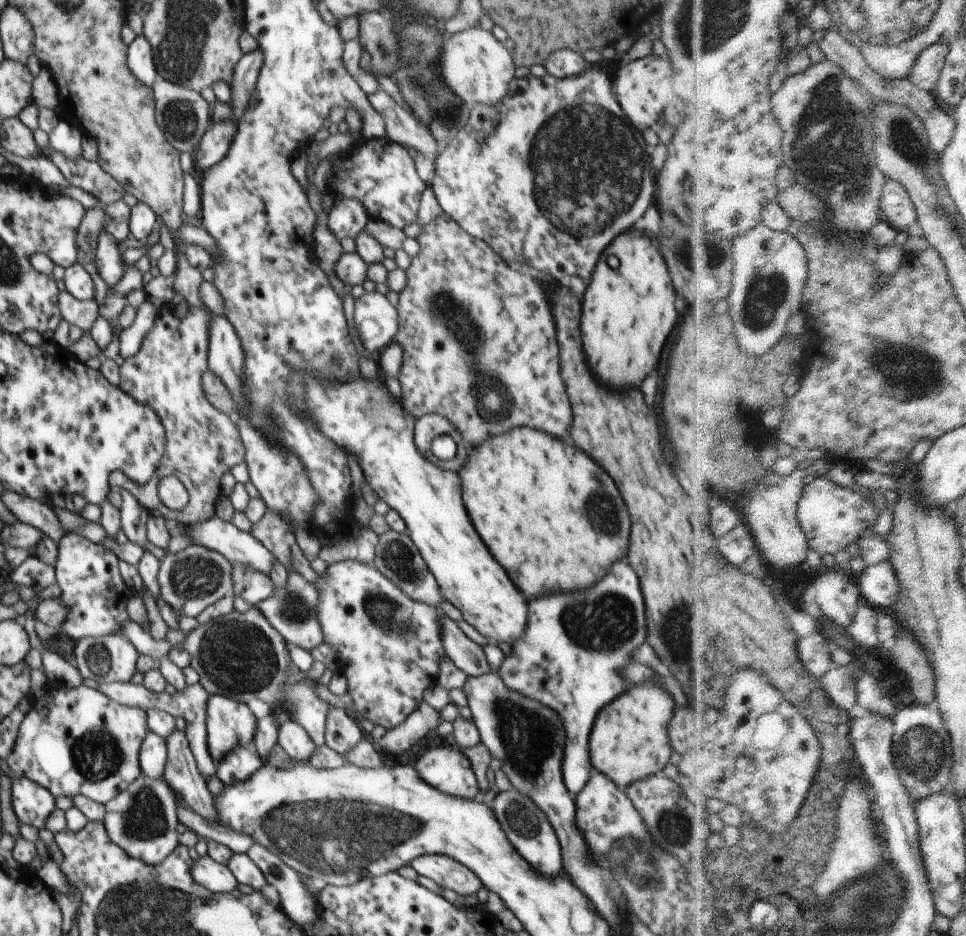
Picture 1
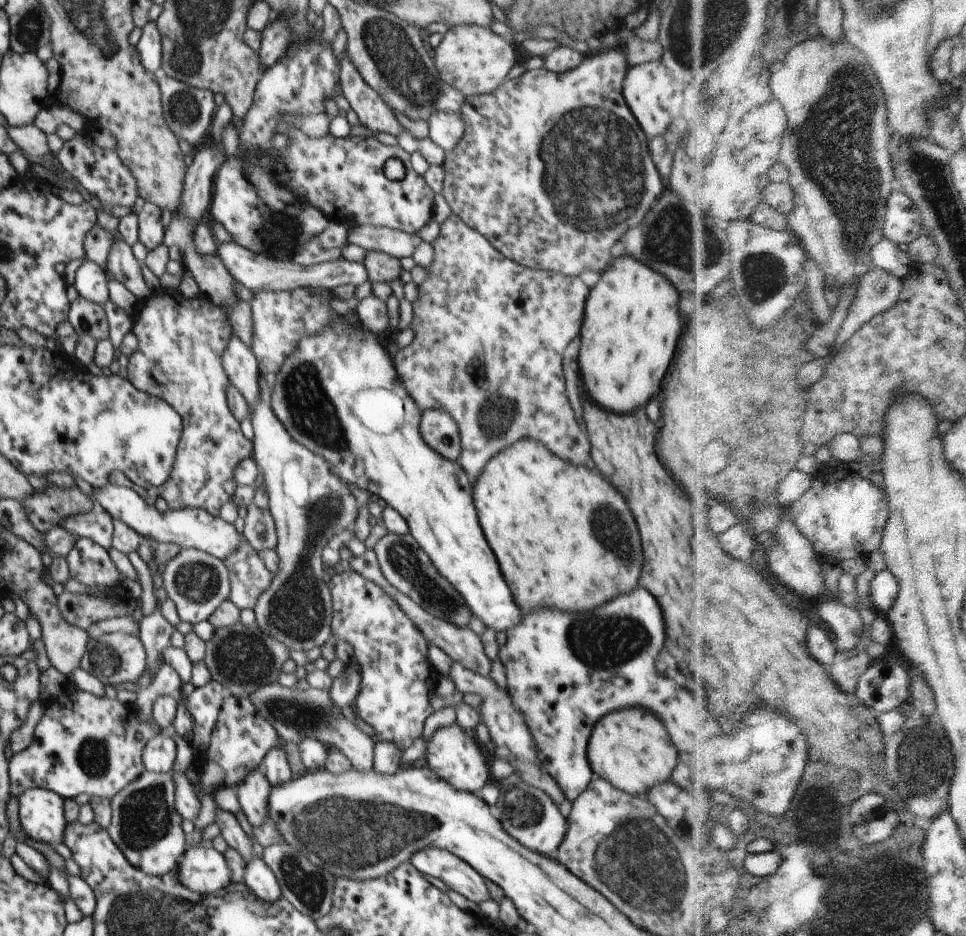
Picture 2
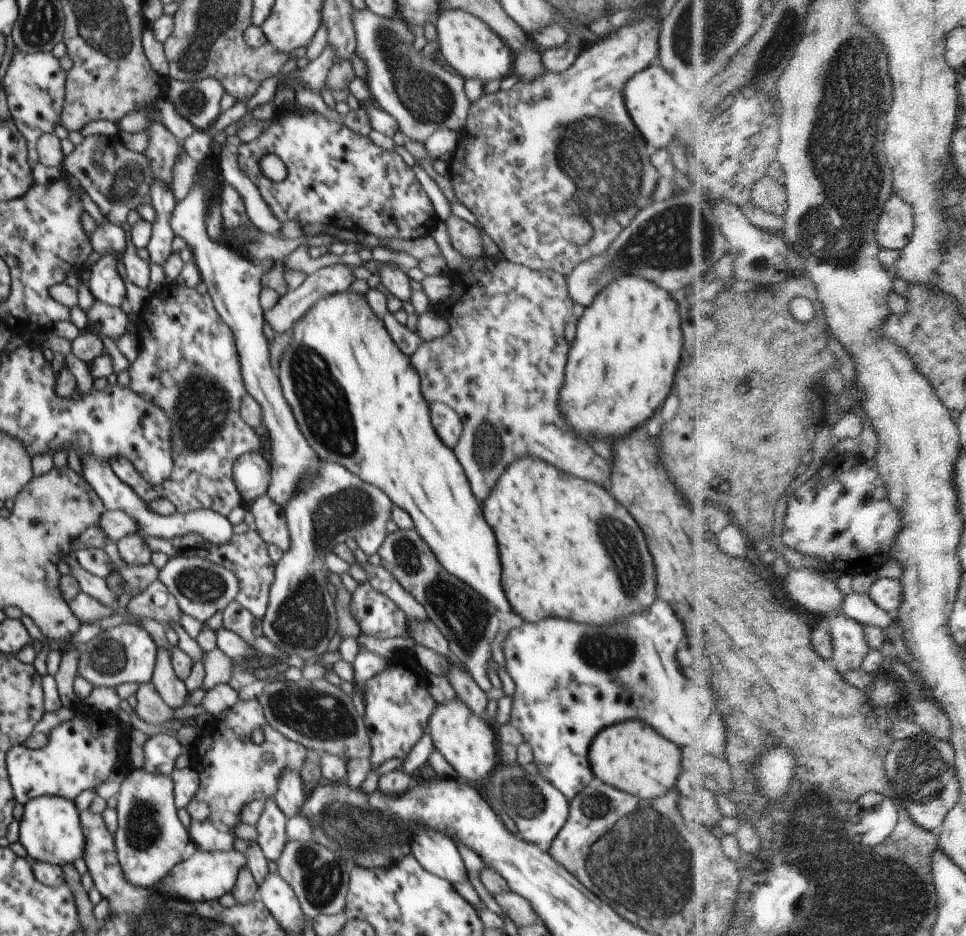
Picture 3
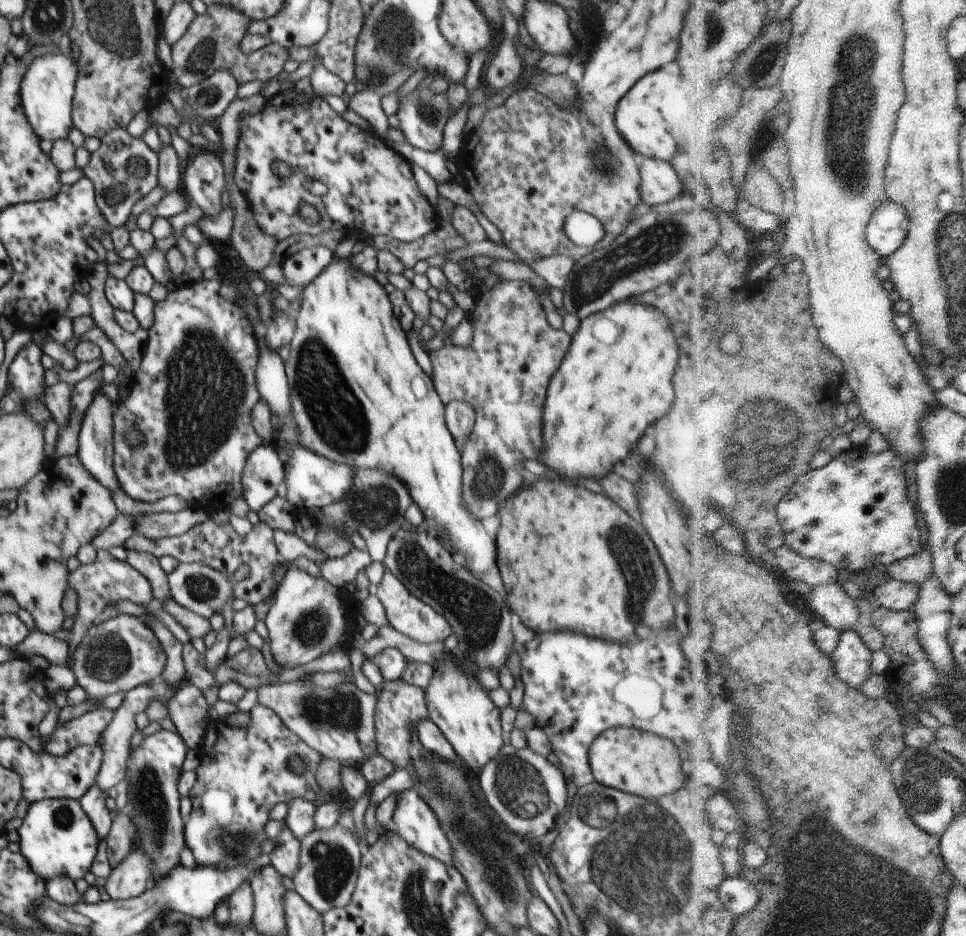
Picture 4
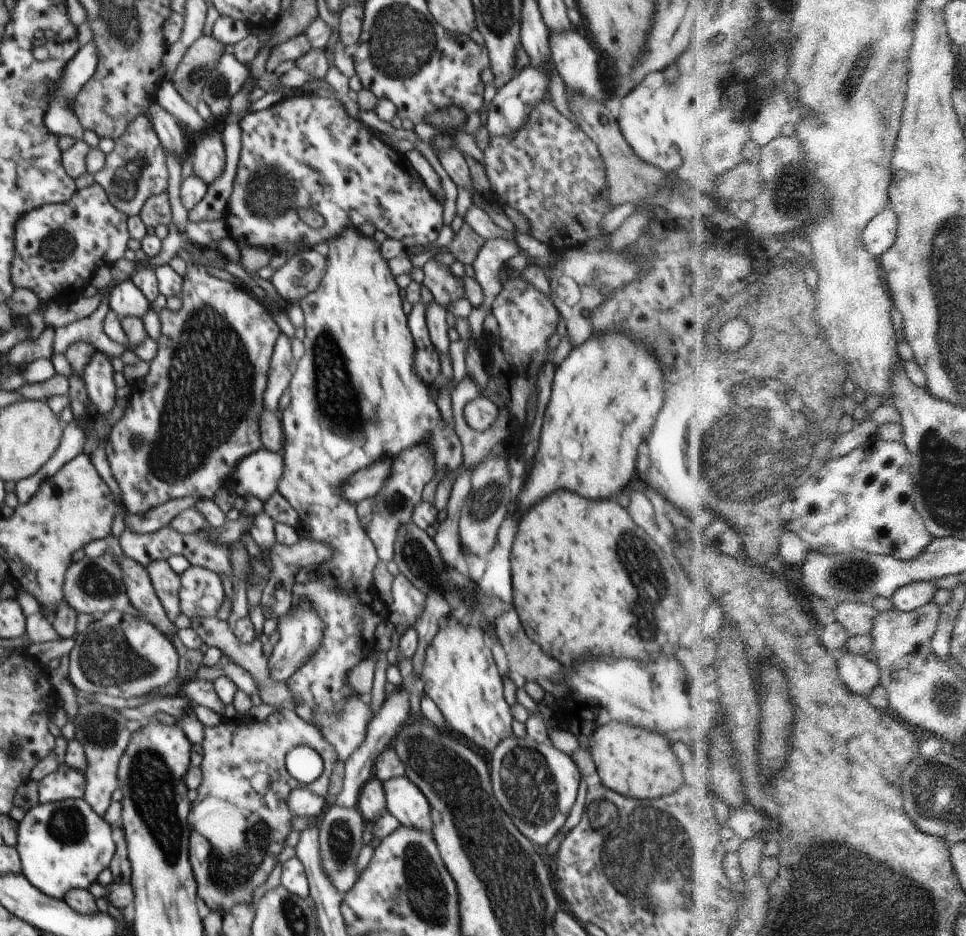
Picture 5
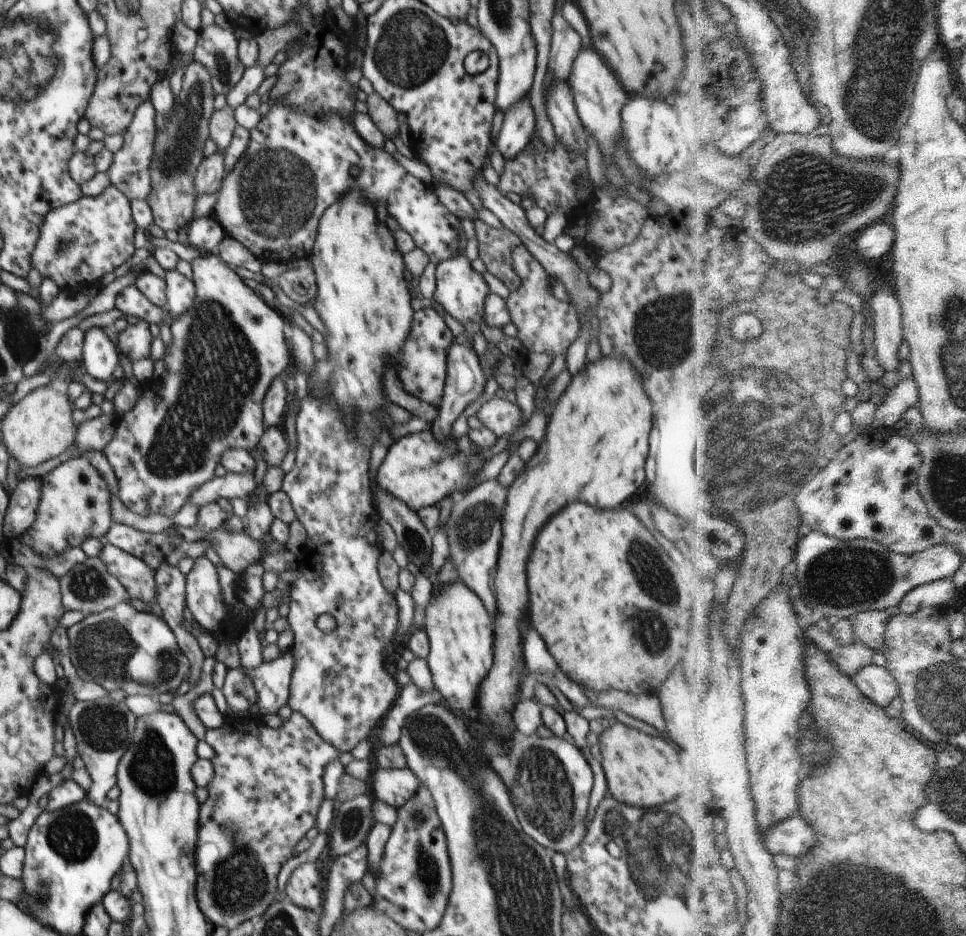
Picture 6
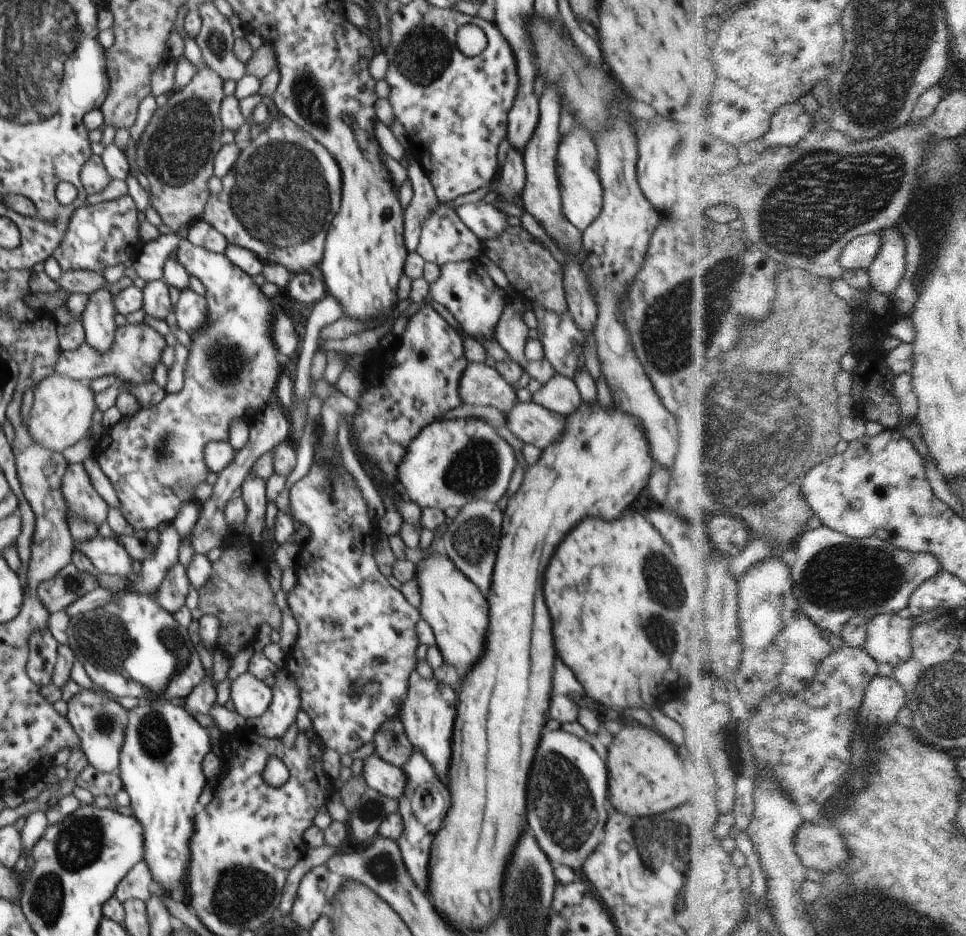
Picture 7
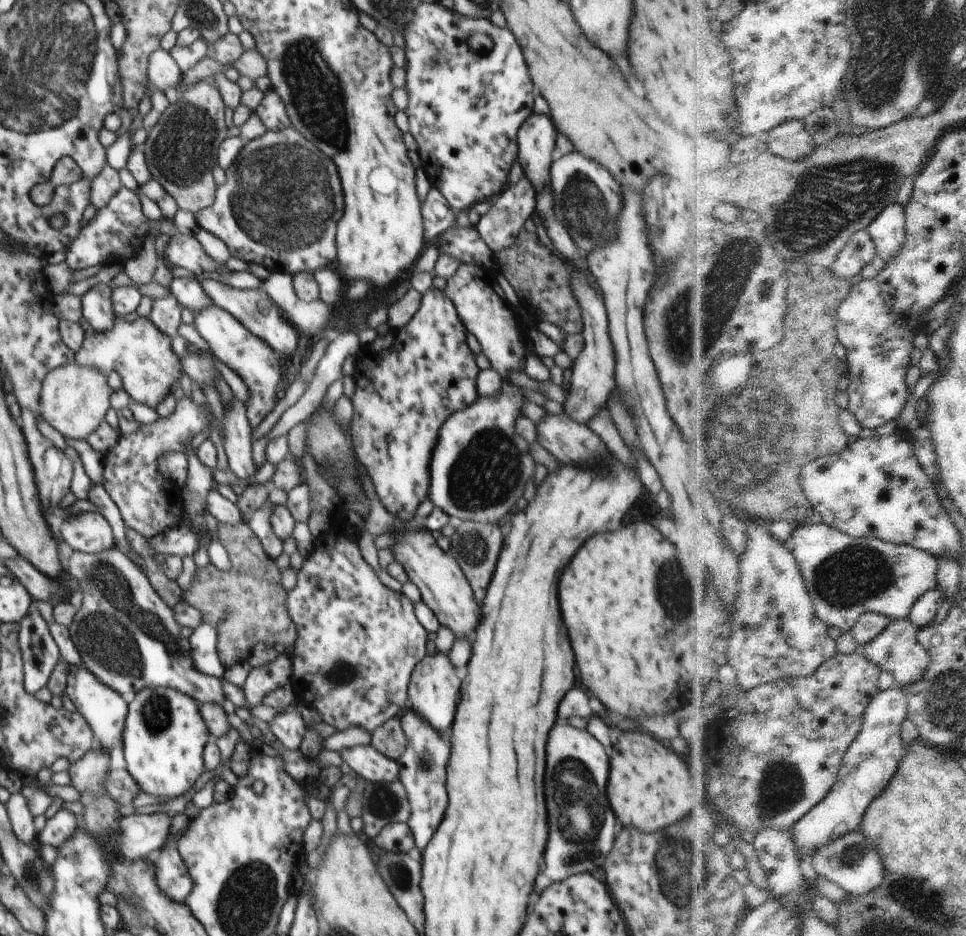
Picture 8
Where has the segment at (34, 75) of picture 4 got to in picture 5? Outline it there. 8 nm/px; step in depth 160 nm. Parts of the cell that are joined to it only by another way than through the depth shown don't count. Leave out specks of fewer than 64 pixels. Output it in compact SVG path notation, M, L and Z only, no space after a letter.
M94 42L84 44L76 52L76 56L64 66L62 78L56 80L58 86L50 96L48 110L44 114L44 126L50 134L56 136L72 136L78 141L83 138L84 130L73 110L73 102L82 86L96 72L98 52Z

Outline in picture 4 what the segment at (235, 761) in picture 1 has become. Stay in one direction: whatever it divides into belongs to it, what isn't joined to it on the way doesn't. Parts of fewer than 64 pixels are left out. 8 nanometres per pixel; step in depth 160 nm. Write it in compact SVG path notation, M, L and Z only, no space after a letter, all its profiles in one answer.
M284 824L279 835L275 838L275 847L270 852L271 866L282 876L294 878L294 874L300 868L298 860L298 852L300 849L300 841Z

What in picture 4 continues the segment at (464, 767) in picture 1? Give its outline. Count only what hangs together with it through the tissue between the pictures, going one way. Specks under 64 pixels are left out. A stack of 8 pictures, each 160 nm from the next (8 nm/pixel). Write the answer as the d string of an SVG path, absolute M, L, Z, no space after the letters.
M454 662L434 669L428 688L425 689L428 714L444 738L450 742L460 763L470 770L481 771L505 744L500 724L500 709L490 700L490 694L472 674L478 670L474 662L467 662L466 668Z

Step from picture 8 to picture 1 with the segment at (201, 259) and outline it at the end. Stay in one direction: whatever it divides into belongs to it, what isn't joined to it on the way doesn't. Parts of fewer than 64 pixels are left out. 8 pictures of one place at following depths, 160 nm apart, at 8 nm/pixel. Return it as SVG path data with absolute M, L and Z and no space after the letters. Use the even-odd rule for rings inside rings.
M169 306L162 307L140 350L135 356L121 360L119 368L118 388L126 396L132 396L134 402L150 406L158 414L166 430L166 446L158 470L146 484L138 484L124 472L114 470L109 486L112 490L128 490L142 508L154 513L158 510L165 520L176 520L186 526L215 517L215 508L222 498L220 478L244 461L237 426L208 402L202 387L202 374L209 370L208 332L212 314L205 306L189 306L186 316L180 318ZM168 476L176 476L188 492L188 504L183 510L169 510L158 497L158 484Z

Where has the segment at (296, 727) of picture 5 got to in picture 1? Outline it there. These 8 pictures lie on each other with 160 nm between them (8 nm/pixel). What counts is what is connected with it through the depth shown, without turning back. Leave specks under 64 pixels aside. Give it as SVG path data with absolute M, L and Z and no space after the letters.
M211 695L206 702L206 740L213 761L224 760L236 746L251 746L257 720L246 704Z

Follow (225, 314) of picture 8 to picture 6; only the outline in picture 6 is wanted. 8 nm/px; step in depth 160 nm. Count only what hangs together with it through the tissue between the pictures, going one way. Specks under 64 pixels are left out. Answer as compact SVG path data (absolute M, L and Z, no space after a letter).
M177 270L166 272L167 284L166 311L175 319L182 316L196 300L195 284Z

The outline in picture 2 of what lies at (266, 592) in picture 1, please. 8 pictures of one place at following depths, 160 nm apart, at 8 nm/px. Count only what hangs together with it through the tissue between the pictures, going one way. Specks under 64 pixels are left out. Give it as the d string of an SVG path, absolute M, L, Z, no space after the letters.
M244 538L239 549L227 559L231 593L229 599L240 609L252 610L259 596L270 586L273 574L258 556L257 550Z

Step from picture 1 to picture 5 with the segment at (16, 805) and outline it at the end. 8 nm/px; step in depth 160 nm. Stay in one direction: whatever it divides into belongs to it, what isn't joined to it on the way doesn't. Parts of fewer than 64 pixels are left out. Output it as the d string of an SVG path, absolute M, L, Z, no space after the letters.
M83 799L40 803L18 824L15 848L21 859L22 875L40 892L57 900L62 900L68 890L87 890L97 883L98 875L110 867L116 853L110 824Z

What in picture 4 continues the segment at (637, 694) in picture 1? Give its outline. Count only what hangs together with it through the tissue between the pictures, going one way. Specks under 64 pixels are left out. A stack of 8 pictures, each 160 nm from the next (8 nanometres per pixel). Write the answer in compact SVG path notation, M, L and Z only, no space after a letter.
M617 727L602 732L590 746L589 764L595 782L641 798L660 798L685 789L678 745L644 730Z

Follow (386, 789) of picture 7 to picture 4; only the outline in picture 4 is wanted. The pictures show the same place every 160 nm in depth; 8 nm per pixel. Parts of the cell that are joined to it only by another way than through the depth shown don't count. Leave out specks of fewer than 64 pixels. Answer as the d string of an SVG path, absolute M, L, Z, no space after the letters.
M415 789L400 793L392 825L408 845L446 866L454 866L454 850L439 819Z

